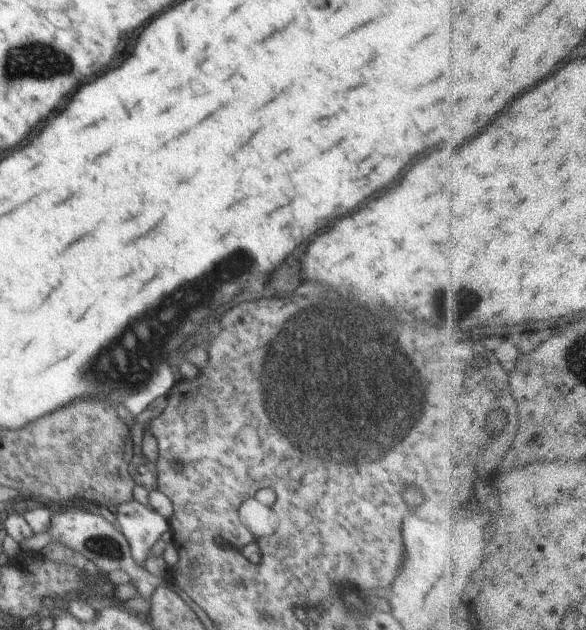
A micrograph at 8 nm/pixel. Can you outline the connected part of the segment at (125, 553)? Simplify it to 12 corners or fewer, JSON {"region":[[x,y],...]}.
{"region":[[78,508],[52,515],[22,551],[52,543],[83,554],[99,570],[146,574],[118,526]]}

